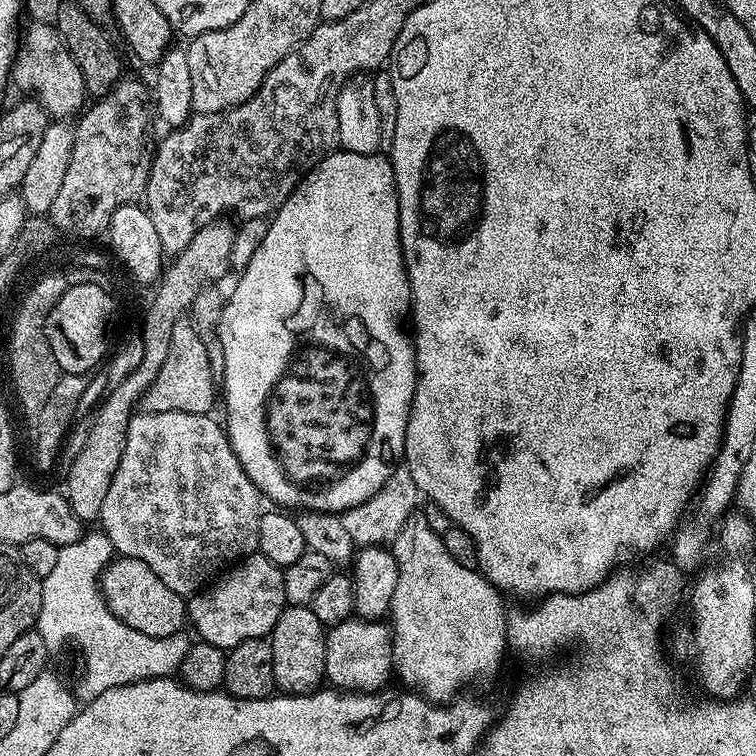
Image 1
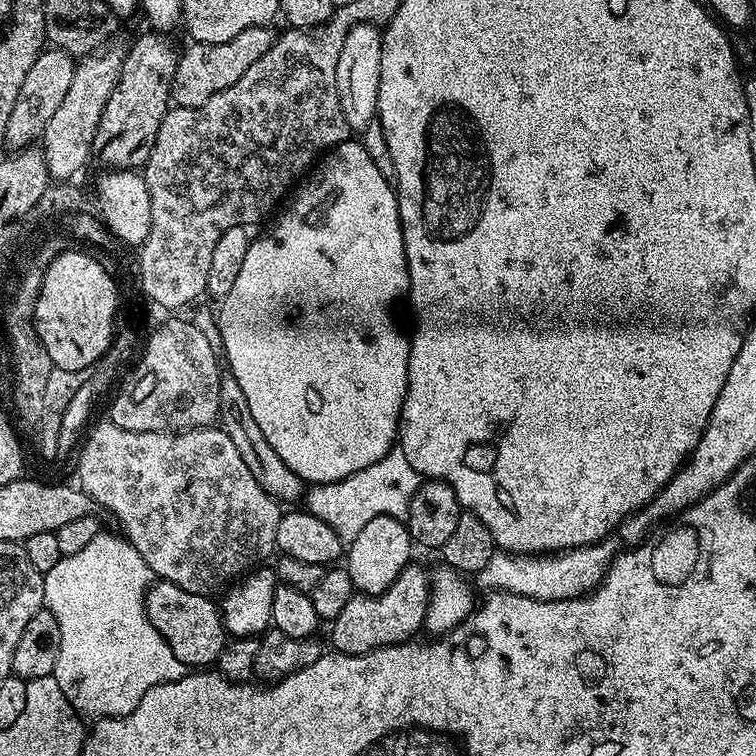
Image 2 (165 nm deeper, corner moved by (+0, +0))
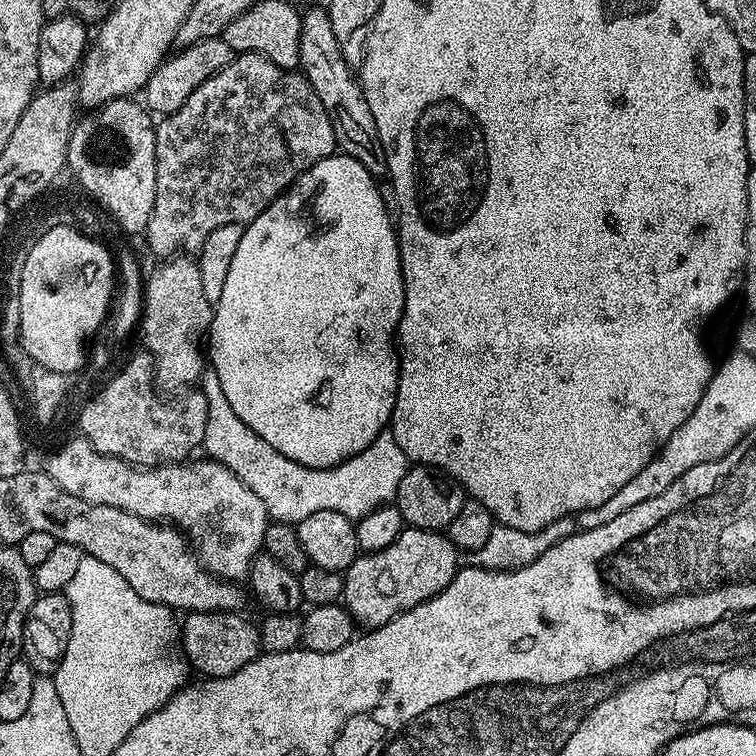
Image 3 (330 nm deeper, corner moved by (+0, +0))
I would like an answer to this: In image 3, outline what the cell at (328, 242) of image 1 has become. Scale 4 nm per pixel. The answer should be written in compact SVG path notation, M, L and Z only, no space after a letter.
M333 154L325 158L322 162L318 162L314 166L310 166L306 171L296 179L296 183L280 196L273 200L270 206L266 206L266 210L262 210L262 214L258 214L258 218L254 218L249 222L242 234L242 242L238 242L238 250L234 254L234 258L230 261L230 270L226 273L226 283L222 286L222 298L218 298L218 302L214 305L212 314L212 327L208 329L206 344L212 347L212 360L210 356L210 366L218 374L218 382L222 386L222 394L226 394L226 402L230 402L230 406L234 410L234 414L238 414L242 418L242 422L246 422L246 426L250 426L250 430L254 430L254 434L258 434L258 438L266 438L266 442L270 442L270 446L274 446L274 450L278 450L278 454L286 454L286 458L290 458L294 462L298 462L302 466L310 466L311 468L333 468L342 462L346 462L346 458L350 458L354 454L358 454L362 450L366 450L366 446L370 446L370 442L374 442L374 438L378 438L378 434L385 431L389 427L392 411L394 410L394 402L396 401L396 391L398 390L398 382L400 381L400 361L398 359L397 349L394 347L394 340L388 337L388 332L395 333L400 323L400 316L404 313L404 275L402 274L402 266L400 265L400 241L398 239L398 228L388 217L388 208L384 205L384 196L380 193L377 177L366 170L366 166L362 166L362 162L358 162L353 156L345 156L343 154Z

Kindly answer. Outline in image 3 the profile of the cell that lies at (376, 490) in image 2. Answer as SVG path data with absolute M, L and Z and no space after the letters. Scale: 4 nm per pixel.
M211 366L205 367L198 384L208 407L203 455L225 464L234 475L242 478L242 482L246 482L246 486L250 486L250 490L262 498L269 521L295 526L302 518L318 514L318 510L338 510L338 514L346 514L346 518L355 522L375 508L383 508L395 501L398 486L409 470L410 461L391 431L380 432L378 438L366 446L366 450L346 458L346 462L333 468L302 466L286 458L286 454L278 454L278 450L274 450L266 438L258 438L258 434L254 434L254 430L250 430L250 426L246 426L246 422L234 414L230 402L226 402L226 394L222 394L218 374Z

